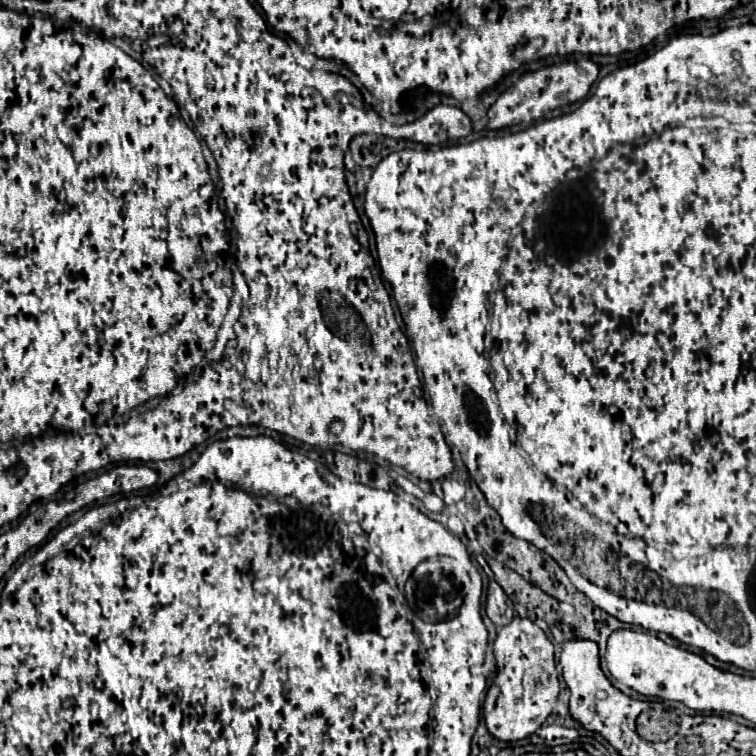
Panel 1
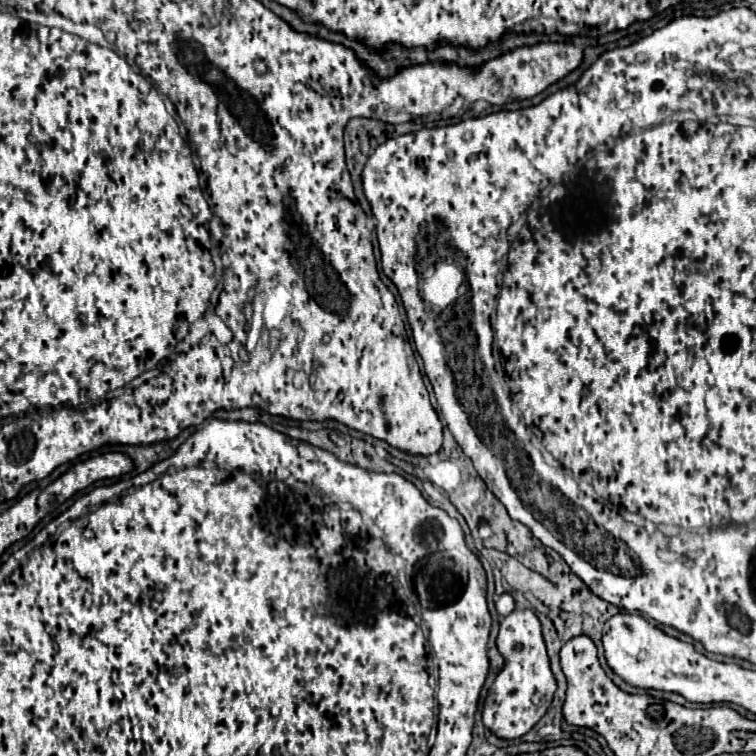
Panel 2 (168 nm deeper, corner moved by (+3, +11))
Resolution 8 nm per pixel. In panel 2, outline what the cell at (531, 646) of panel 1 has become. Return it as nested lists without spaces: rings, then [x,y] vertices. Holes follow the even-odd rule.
[[[502,594],[496,600],[496,610],[498,614],[506,616],[500,622],[500,632],[496,638],[498,650],[506,658],[506,664],[502,672],[496,676],[488,692],[488,698],[482,710],[482,720],[484,720],[484,726],[498,738],[516,740],[528,734],[532,726],[546,714],[556,692],[556,680],[550,670],[546,646],[542,640],[540,620],[536,618],[536,614],[530,610],[514,610],[514,598],[510,594]]]

